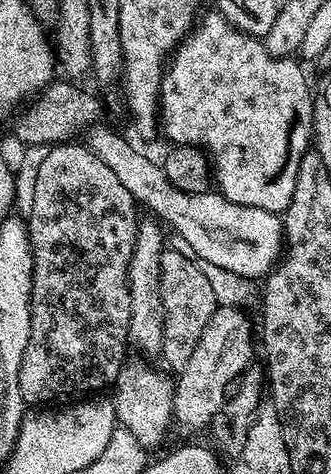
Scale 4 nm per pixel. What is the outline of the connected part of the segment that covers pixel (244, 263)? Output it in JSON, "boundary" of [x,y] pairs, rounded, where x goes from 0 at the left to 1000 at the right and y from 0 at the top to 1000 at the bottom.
{"boundary":[[[293,259],[263,274],[266,314],[284,319],[284,327],[296,327],[308,344],[344,361],[344,369],[356,369],[369,395],[393,403],[414,435],[435,439],[438,432],[462,449],[450,449],[462,460],[480,462],[511,485],[520,481],[529,498],[562,504],[607,553],[647,555],[647,563],[764,589],[795,589],[834,565],[834,553],[864,525],[858,468],[837,451],[792,445],[792,437],[743,437],[731,428],[689,424],[659,403],[565,407],[526,395],[526,386],[502,378],[492,346],[471,342],[468,348],[369,283],[347,281],[314,262]]]}

